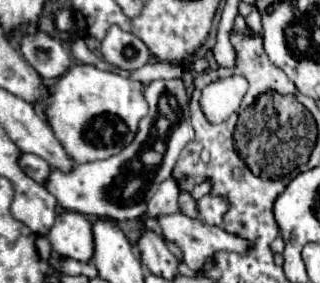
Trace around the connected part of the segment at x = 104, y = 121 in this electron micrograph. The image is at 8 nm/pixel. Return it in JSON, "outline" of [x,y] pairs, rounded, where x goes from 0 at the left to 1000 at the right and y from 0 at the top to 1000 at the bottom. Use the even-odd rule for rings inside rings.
{"outline":[[[284,226],[216,240],[166,304],[147,375],[147,417],[172,481],[241,580],[372,544],[422,495],[447,410],[459,410],[453,297]]]}

